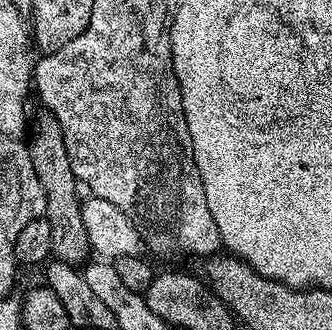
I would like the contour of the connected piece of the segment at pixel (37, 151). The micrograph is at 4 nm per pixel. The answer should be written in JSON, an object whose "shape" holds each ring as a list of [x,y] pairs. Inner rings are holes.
{"shape":[[[49,113],[33,116],[32,126],[29,128],[28,146],[32,157],[32,169],[40,177],[40,185],[44,189],[46,214],[44,218],[48,225],[52,225],[51,256],[57,262],[67,263],[81,268],[86,258],[91,258],[88,233],[84,233],[84,217],[82,216],[83,200],[78,199],[80,184],[72,173],[72,161],[68,161],[68,149],[64,145],[64,133],[60,129],[60,121]],[[34,127],[34,128],[33,128]]]}

